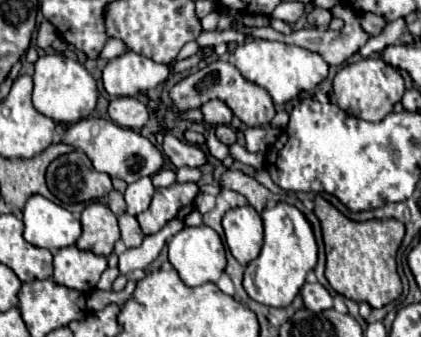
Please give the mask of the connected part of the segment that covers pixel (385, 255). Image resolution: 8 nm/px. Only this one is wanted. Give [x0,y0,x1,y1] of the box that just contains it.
[315,197,405,309]

